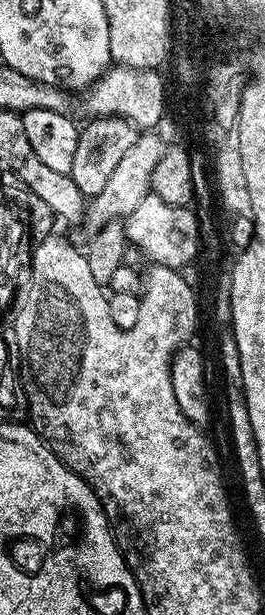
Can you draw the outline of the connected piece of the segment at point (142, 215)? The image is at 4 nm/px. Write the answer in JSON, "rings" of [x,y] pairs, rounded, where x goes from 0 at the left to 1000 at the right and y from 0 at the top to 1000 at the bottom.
{"rings":[[[562,314],[547,324],[506,338],[464,358],[472,385],[479,393],[517,402],[536,413],[551,415],[558,424],[577,429],[604,429],[615,434],[687,437],[698,431],[721,429],[751,413],[747,372],[736,345],[709,337],[630,333],[604,320]]]}

